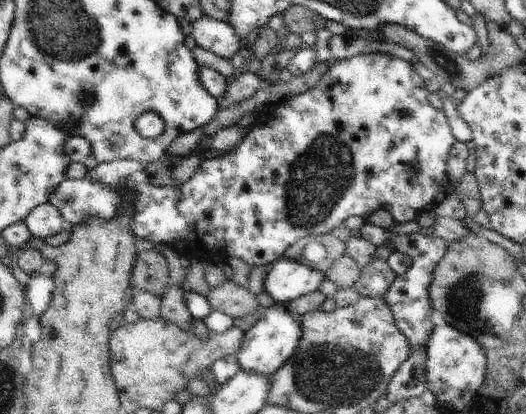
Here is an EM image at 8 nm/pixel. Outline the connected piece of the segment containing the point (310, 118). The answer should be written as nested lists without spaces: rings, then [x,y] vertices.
[[[370,53],[356,55],[352,59],[337,59],[336,63],[328,69],[328,73],[305,93],[288,97],[288,99],[276,104],[267,105],[261,108],[257,114],[253,125],[247,130],[244,139],[240,145],[234,149],[228,149],[222,157],[210,157],[204,159],[198,168],[192,173],[190,181],[184,185],[151,185],[142,174],[136,173],[122,181],[122,185],[114,183],[113,185],[102,185],[92,179],[68,179],[62,181],[56,191],[48,197],[48,202],[52,203],[56,209],[60,209],[63,219],[68,227],[74,225],[84,225],[90,217],[98,217],[102,221],[112,221],[118,213],[122,213],[124,205],[127,204],[128,196],[132,197],[132,233],[135,238],[143,238],[146,241],[152,241],[154,244],[171,244],[176,241],[186,241],[188,249],[192,249],[197,243],[200,243],[208,255],[220,255],[222,259],[238,257],[251,268],[273,264],[280,260],[286,250],[288,250],[296,241],[305,239],[307,236],[320,236],[322,234],[331,234],[331,232],[344,224],[352,216],[368,219],[374,211],[386,209],[392,214],[395,223],[409,223],[413,221],[418,213],[431,209],[443,194],[444,184],[448,180],[446,165],[448,162],[448,153],[452,145],[457,141],[452,134],[448,119],[445,113],[440,109],[434,109],[428,102],[428,89],[422,80],[422,77],[416,73],[408,61],[400,57],[392,57],[386,53]]]

